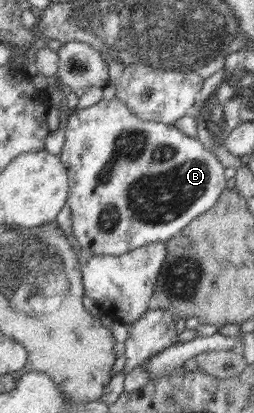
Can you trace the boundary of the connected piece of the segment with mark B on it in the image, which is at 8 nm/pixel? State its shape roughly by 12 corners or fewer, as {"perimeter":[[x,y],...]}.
{"perimeter":[[120,100],[59,157],[80,247],[165,243],[227,185],[206,139]]}

